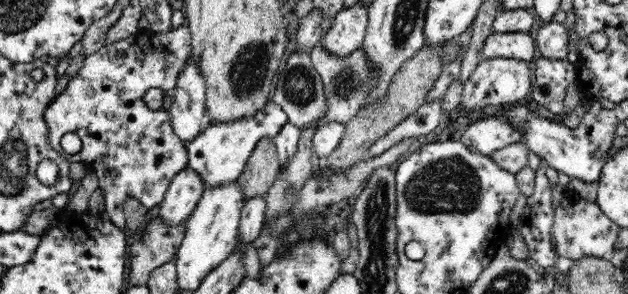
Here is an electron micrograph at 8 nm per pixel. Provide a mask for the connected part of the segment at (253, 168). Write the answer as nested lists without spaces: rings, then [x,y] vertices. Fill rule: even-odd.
[[[273,137],[261,138],[237,178],[238,185],[244,191],[244,199],[264,197],[279,168],[280,157],[276,151],[275,140]]]

